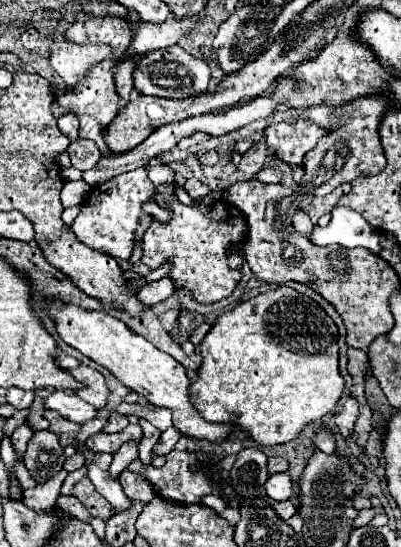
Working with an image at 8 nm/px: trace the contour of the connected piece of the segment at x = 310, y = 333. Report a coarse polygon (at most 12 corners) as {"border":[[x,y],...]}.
{"border":[[288,286],[224,312],[192,406],[260,446],[334,412],[336,324]]}

